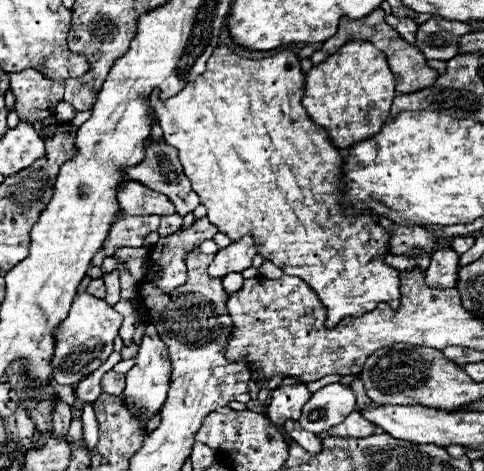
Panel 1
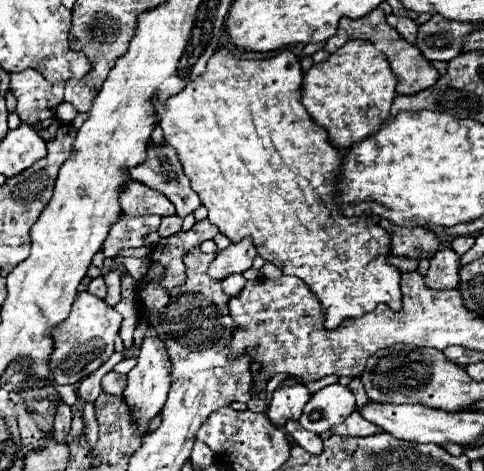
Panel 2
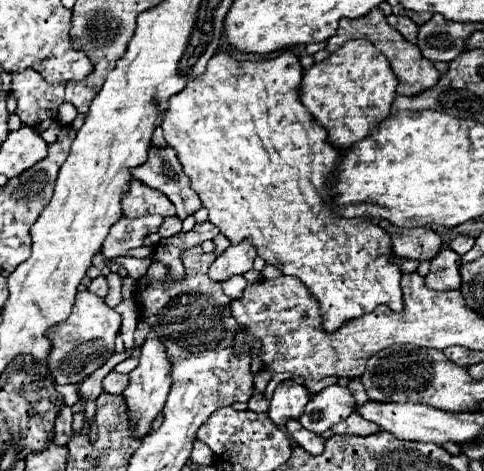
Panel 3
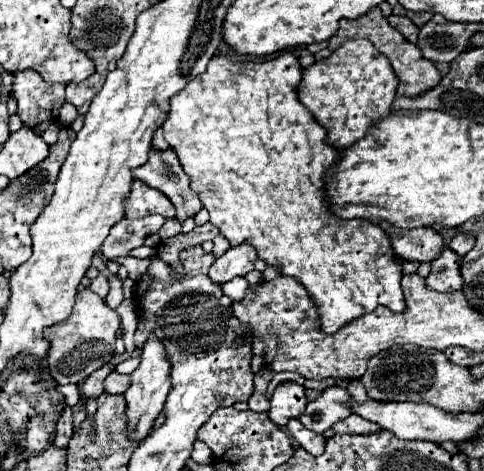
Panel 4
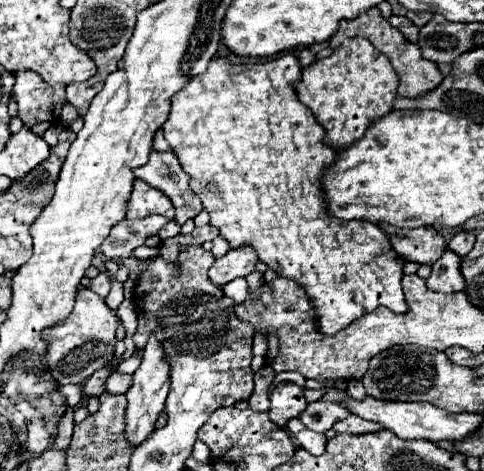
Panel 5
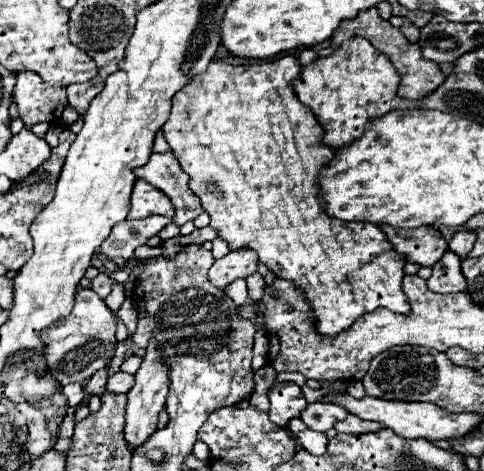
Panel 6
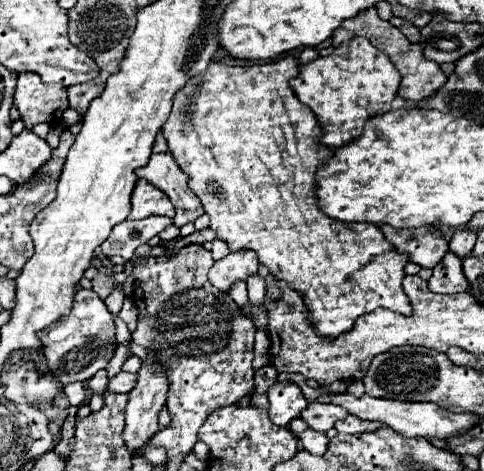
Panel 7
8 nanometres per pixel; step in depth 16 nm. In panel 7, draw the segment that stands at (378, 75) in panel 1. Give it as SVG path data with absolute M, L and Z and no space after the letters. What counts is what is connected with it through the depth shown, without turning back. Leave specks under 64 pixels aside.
M356 36L342 42L330 56L320 56L308 64L300 64L300 72L290 84L300 102L314 112L322 128L322 144L334 150L358 138L368 118L392 108L390 104L396 98L400 80L402 76L388 56L366 38Z

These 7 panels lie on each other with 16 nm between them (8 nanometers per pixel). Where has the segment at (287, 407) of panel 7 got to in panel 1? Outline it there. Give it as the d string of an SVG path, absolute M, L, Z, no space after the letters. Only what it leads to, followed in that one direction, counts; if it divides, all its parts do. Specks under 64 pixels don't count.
M284 378L280 386L272 392L272 402L268 406L268 418L276 426L284 426L286 420L298 420L304 404L310 400L310 390L296 378Z

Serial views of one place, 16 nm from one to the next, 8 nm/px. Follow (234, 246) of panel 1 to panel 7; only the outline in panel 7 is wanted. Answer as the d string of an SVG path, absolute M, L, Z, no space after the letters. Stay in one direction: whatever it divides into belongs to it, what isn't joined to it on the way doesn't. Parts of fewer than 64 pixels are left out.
M232 252L212 266L210 282L222 292L228 292L238 280L246 282L252 274L258 274L258 266L256 252Z

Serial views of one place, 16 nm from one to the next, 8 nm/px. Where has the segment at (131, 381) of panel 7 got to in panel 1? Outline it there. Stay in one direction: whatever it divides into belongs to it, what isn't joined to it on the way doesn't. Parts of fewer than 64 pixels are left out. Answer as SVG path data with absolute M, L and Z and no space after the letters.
M110 370L102 378L102 390L108 392L108 394L118 394L120 396L122 390L124 390L124 380L126 378L122 374L116 374L114 370Z

